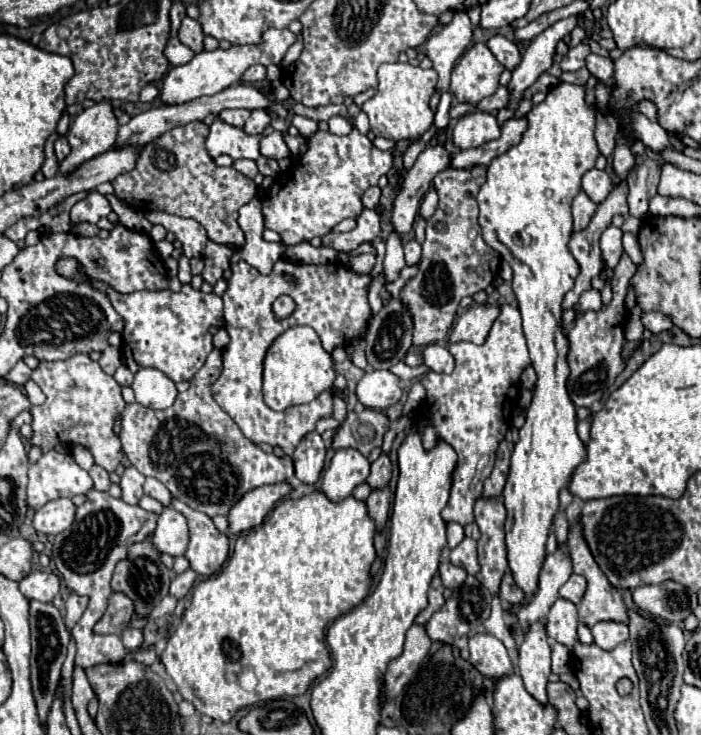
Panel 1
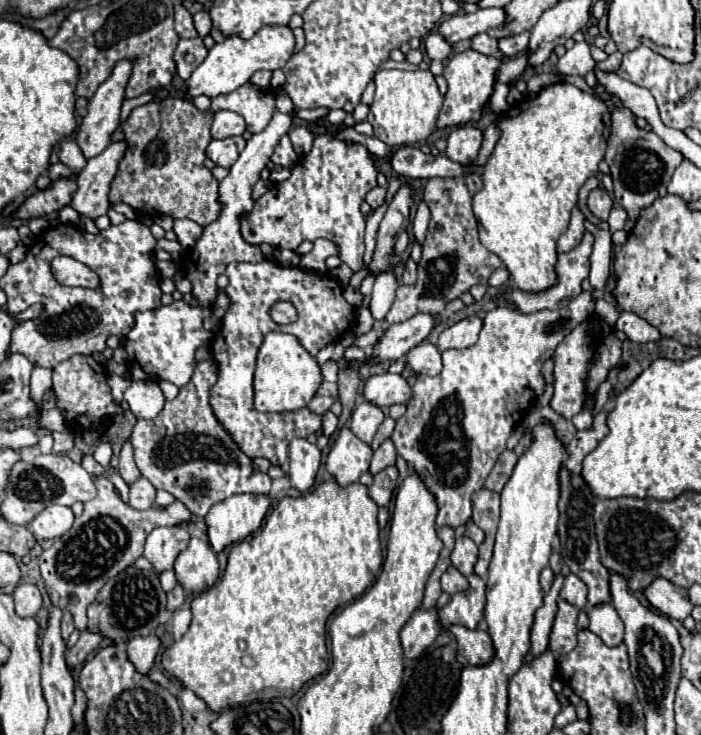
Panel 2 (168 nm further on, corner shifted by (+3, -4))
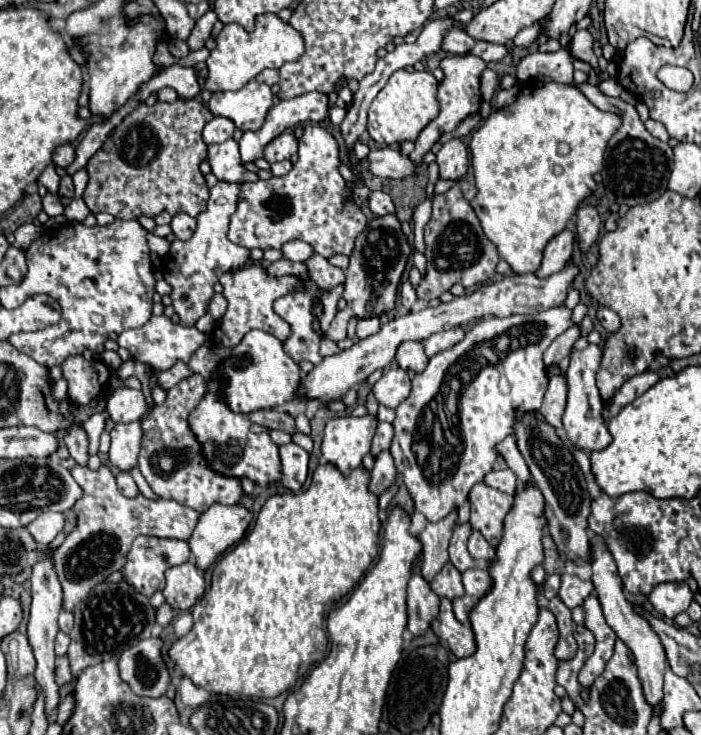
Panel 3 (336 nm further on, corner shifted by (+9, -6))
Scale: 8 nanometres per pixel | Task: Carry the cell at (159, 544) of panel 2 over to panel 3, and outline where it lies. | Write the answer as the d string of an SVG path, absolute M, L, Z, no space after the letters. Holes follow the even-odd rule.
M139 535L135 541L133 541L133 547L131 551L127 553L127 561L121 569L121 575L123 579L133 585L139 593L145 593L147 597L151 597L155 591L163 589L165 587L165 571L169 567L175 567L175 565L181 565L185 561L189 561L191 557L191 551L189 551L189 545L187 541L177 541L177 539L159 539L159 537L145 537L145 535Z

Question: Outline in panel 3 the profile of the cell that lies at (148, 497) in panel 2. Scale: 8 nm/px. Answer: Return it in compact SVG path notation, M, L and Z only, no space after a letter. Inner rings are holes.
M121 471L115 479L117 479L117 485L119 485L119 489L121 489L121 493L123 493L125 497L135 497L135 495L139 495L139 489L137 489L137 485L135 485L135 481L133 481L133 477L131 477L129 473Z

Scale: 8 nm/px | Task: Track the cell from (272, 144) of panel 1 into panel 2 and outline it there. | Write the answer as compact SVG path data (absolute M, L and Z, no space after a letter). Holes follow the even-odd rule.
M283 135L283 139L279 139L279 143L277 143L277 147L275 147L273 155L271 155L271 161L273 161L275 165L285 167L285 169L295 167L295 163L297 163L297 153L293 151L291 141L289 141L287 135Z

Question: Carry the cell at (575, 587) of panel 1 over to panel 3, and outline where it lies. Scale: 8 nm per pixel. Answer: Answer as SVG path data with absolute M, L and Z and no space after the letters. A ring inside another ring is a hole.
M561 575L561 589L559 589L559 599L569 607L577 607L583 605L583 601L591 595L593 591L593 583L591 581L583 581L575 575Z

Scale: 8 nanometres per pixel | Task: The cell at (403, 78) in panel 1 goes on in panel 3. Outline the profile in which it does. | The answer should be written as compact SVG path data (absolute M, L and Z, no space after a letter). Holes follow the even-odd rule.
M395 71L389 79L389 83L379 91L379 95L373 99L369 107L369 135L377 143L403 143L403 141L415 141L417 135L423 131L423 127L433 121L439 113L437 103L437 79L429 71Z

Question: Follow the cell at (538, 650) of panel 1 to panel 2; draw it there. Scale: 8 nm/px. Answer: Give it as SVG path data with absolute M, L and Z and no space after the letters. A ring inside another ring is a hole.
M553 551L551 555L551 563L549 567L555 571L557 579L553 581L551 591L545 595L543 605L537 609L535 613L535 623L531 627L531 649L525 655L525 663L531 663L531 659L535 659L535 655L543 655L543 651L547 651L547 643L549 643L549 633L553 627L553 619L555 619L555 607L557 607L557 597L559 597L559 589L563 585L563 575L559 573L559 553Z

